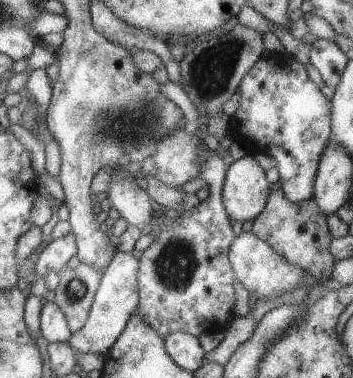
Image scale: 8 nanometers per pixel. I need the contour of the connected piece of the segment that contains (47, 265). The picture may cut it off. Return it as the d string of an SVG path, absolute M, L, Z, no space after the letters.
M71 232L66 237L51 240L40 249L39 259L35 264L35 272L42 277L55 271L59 273L68 261L78 253L76 237Z

